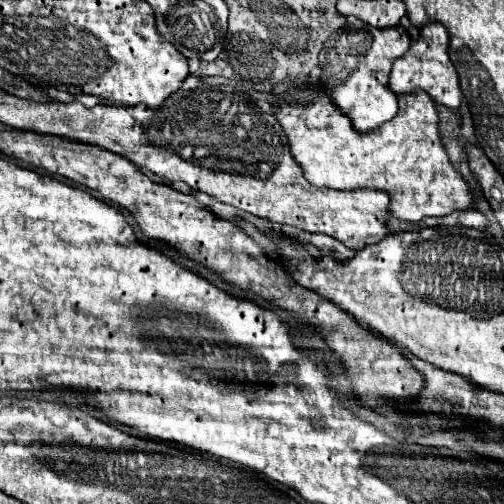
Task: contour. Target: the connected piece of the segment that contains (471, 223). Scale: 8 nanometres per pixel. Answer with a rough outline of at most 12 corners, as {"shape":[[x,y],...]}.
{"shape":[[476,210],[454,214],[466,228],[488,228],[488,218]]}

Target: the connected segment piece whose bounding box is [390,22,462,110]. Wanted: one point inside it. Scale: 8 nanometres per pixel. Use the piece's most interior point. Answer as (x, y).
(426, 66)

